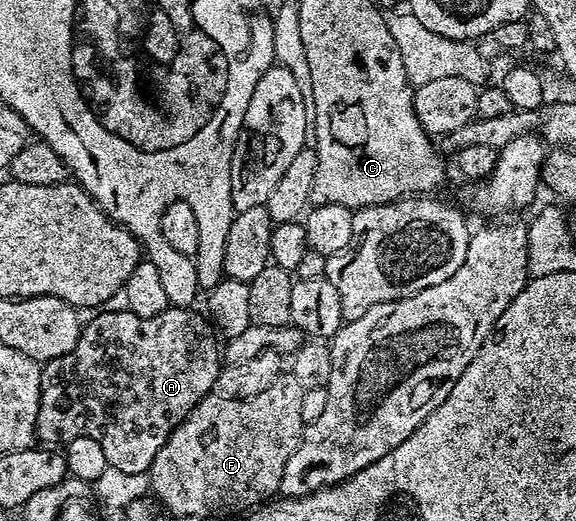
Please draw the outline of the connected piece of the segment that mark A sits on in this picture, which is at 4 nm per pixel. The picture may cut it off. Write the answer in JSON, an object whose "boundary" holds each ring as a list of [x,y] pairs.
{"boundary":[[[171,304],[157,316],[139,316],[135,314],[134,311],[126,309],[107,308],[99,312],[92,322],[86,323],[86,325],[80,329],[79,342],[73,348],[73,352],[65,352],[65,356],[57,356],[52,362],[46,363],[46,365],[42,367],[43,391],[41,392],[41,404],[39,405],[38,437],[40,439],[63,438],[62,440],[70,440],[82,434],[88,434],[99,441],[101,448],[105,448],[108,466],[121,468],[121,472],[147,474],[151,469],[153,460],[157,456],[157,452],[161,452],[161,448],[165,444],[167,437],[171,435],[172,430],[183,423],[187,413],[193,409],[206,394],[212,393],[212,391],[216,389],[219,381],[221,342],[215,339],[215,334],[217,335],[216,327],[212,325],[206,317],[203,319],[197,311],[198,309],[195,308]]]}

